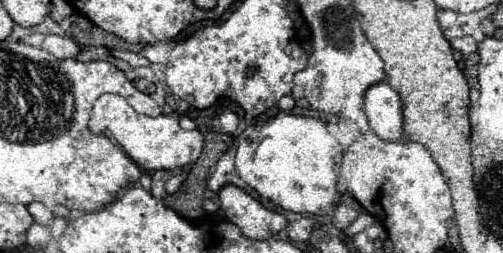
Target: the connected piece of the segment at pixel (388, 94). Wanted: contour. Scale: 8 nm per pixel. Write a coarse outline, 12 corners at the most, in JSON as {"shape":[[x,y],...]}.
{"shape":[[386,78],[364,92],[368,126],[402,138],[402,104]]}

